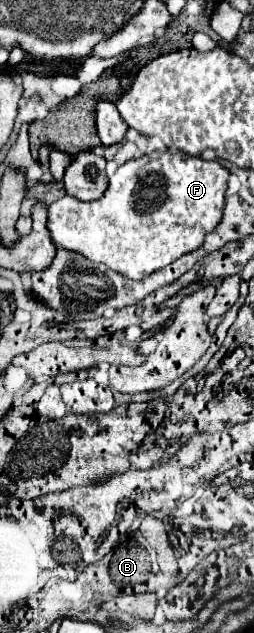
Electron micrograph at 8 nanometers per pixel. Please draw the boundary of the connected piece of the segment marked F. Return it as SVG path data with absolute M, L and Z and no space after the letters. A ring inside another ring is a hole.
M182 151L142 155L140 159L132 159L116 169L100 199L86 203L66 195L52 203L48 209L48 229L54 245L76 251L90 261L104 263L128 279L144 279L146 275L174 263L178 257L198 249L204 235L220 223L228 177L230 171L218 161L204 161L202 157L184 155ZM136 173L142 173L142 187L130 187L132 181L136 181Z

